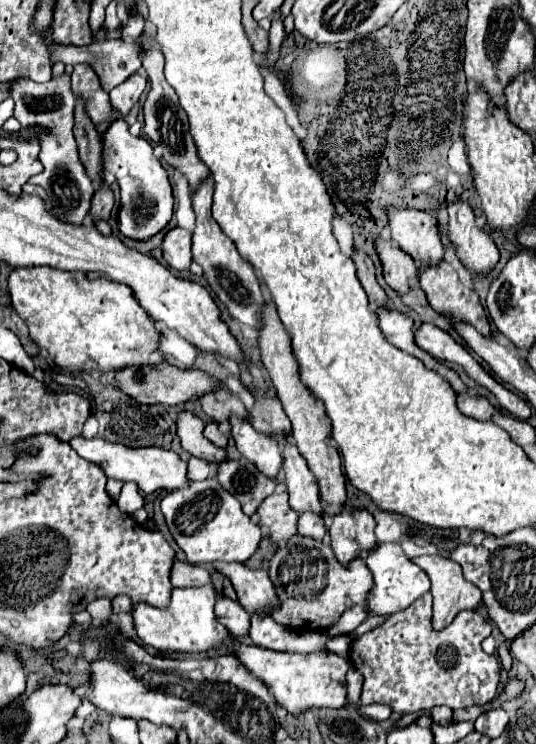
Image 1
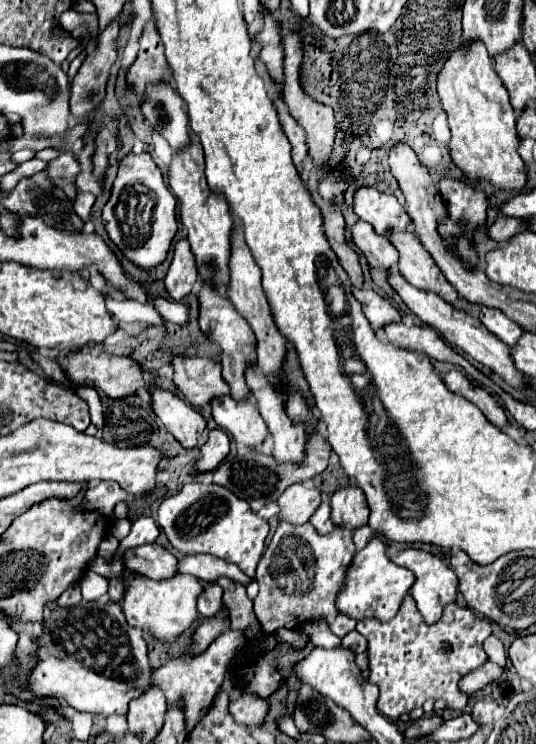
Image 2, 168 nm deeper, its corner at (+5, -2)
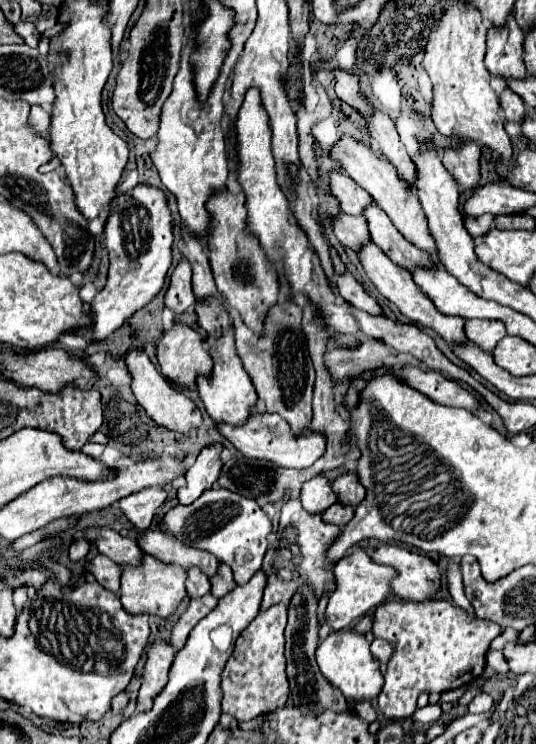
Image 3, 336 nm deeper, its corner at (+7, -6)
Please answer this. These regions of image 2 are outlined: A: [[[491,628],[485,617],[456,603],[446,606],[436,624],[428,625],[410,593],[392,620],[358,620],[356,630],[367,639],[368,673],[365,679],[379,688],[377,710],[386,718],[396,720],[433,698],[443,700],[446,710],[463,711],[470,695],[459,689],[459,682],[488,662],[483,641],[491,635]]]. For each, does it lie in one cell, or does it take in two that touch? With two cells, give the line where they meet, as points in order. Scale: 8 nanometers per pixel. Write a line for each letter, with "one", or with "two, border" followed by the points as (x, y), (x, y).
A: one

